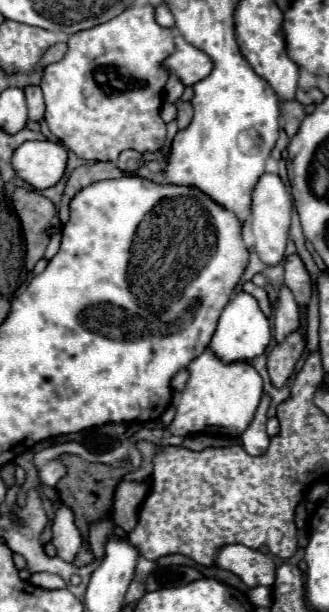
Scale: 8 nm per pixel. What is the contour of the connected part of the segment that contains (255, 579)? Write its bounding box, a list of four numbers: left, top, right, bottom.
[216,545,276,587]

